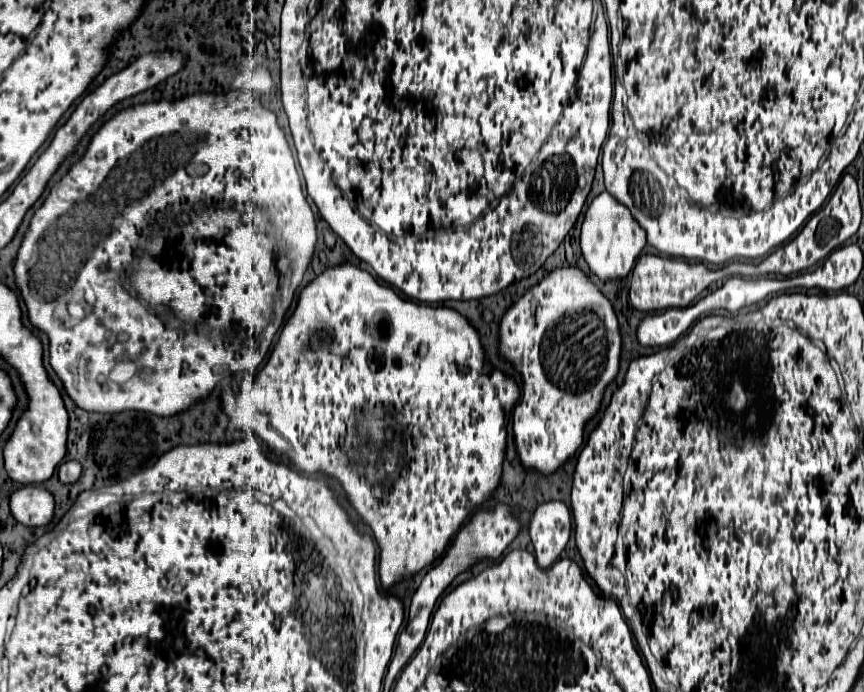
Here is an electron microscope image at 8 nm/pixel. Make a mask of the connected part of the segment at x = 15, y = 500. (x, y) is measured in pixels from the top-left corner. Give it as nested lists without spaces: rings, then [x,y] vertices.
[[[41,485],[23,487],[11,495],[11,513],[27,527],[45,527],[55,515],[53,495]]]

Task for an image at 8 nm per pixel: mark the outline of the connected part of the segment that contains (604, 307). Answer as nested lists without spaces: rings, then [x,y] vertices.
[[[555,269],[503,315],[499,351],[517,367],[523,381],[521,399],[513,411],[513,433],[519,457],[525,467],[533,467],[543,475],[555,473],[583,443],[583,425],[595,415],[605,385],[611,383],[619,371],[621,335],[615,311],[607,297],[579,269]]]

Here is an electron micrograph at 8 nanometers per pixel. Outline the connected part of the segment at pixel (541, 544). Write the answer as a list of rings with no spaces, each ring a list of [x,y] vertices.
[[[561,501],[541,503],[531,517],[529,533],[535,545],[535,553],[539,555],[539,565],[549,567],[565,549],[571,537],[569,507]]]

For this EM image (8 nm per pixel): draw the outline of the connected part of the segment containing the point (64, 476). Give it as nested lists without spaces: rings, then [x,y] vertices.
[[[65,461],[59,465],[59,481],[65,485],[73,485],[81,477],[81,465],[77,461]]]

